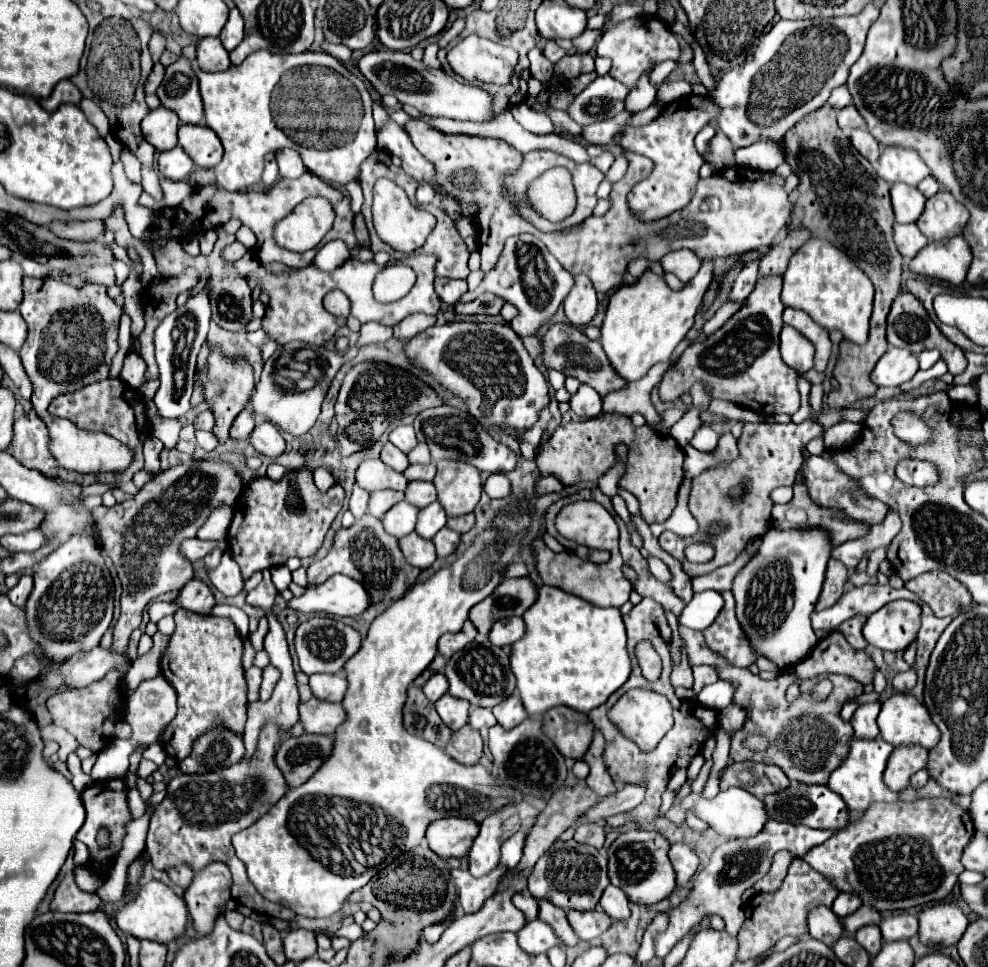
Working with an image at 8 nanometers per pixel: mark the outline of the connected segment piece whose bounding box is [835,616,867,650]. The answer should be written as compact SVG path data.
M853 616L853 618L845 620L843 624L839 624L839 628L835 628L835 630L841 632L855 650L863 650L867 646L867 642L863 640L863 634L861 634L865 620L867 620L865 616Z

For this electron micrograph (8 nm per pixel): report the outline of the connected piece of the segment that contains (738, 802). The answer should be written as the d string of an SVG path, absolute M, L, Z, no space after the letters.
M743 788L723 790L715 798L705 798L703 794L689 794L685 798L681 798L677 804L673 804L665 814L657 814L657 816L673 822L675 826L681 826L687 820L687 812L695 812L695 816L701 818L703 822L707 822L715 832L729 836L729 838L755 836L763 830L763 826L767 822L767 814L763 814L763 802L759 798L755 798L753 794L745 792Z

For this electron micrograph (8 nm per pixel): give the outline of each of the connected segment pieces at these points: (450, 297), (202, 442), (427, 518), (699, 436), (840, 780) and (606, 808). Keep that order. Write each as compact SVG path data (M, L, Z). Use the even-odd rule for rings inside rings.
M435 278L435 292L445 304L457 304L459 298L467 292L465 280L451 280L451 278Z
M197 430L195 436L197 436L197 444L199 444L199 448L203 448L205 452L211 452L211 450L215 449L215 446L219 445L213 432L201 432L201 430Z
M433 502L433 504L425 506L419 512L419 520L417 520L415 532L421 538L433 538L445 526L445 522L447 522L447 514L445 514L443 506L439 502Z
M701 426L691 440L691 446L701 452L713 452L717 448L717 442L719 442L719 434L711 430L711 426Z
M877 736L873 740L853 738L847 758L843 760L843 764L837 770L831 772L827 786L831 790L835 790L845 800L849 810L869 808L873 802L895 802L897 794L891 792L883 782L883 770L887 766L887 760L889 760L891 752L893 752L893 746L887 744L881 736Z
M643 782L639 784L625 784L625 788L619 788L615 794L601 800L601 804L595 804L591 812L583 816L583 822L601 822L603 816L615 816L621 812L627 812L635 806L639 806L645 800L647 786Z

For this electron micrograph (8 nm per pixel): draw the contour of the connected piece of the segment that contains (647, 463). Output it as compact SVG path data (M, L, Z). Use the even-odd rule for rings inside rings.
M599 414L593 420L559 424L551 438L537 450L535 462L543 476L555 476L565 486L575 486L583 480L597 482L613 464L619 462L615 446L625 444L629 448L625 460L625 474L619 480L619 488L629 490L641 504L641 516L647 524L665 522L677 504L677 492L683 480L683 450L671 436L659 434L651 426L633 426L625 414Z

